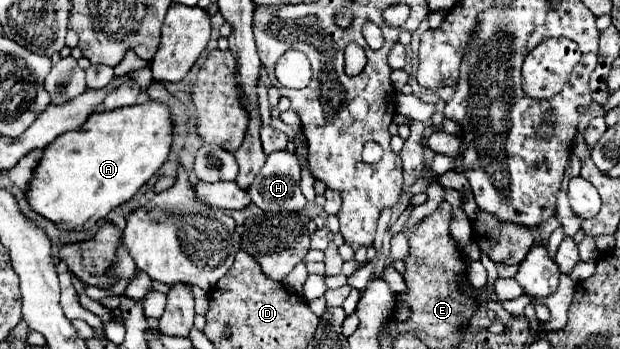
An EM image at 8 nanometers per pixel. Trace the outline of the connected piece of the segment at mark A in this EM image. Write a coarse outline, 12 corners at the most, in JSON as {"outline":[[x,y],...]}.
{"outline":[[161,101],[93,113],[45,147],[29,205],[103,219],[161,169]]}

